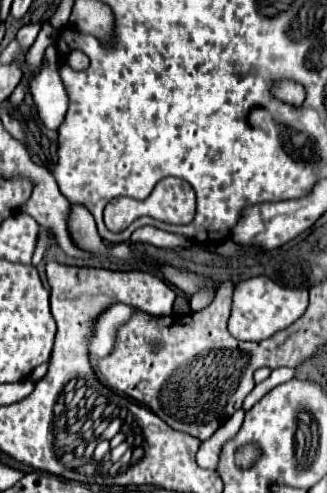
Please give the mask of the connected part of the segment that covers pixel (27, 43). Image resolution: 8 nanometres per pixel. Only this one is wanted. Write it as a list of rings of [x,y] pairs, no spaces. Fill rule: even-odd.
[[[28,24],[28,26],[22,26],[22,28],[18,30],[18,34],[16,34],[16,40],[18,40],[20,48],[22,48],[22,50],[28,50],[28,48],[34,44],[38,32],[40,32],[40,24]]]

